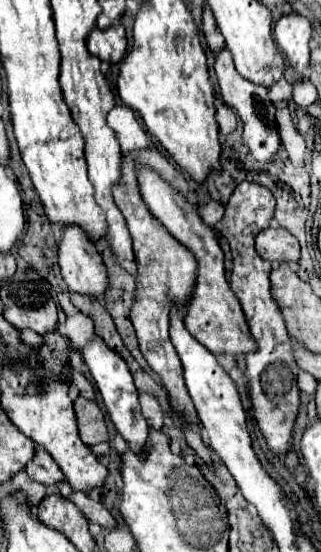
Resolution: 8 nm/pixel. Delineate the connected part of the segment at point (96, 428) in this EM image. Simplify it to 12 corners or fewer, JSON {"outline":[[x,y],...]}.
{"outline":[[77,397],[75,415],[85,445],[107,441],[103,411],[95,401]]}

